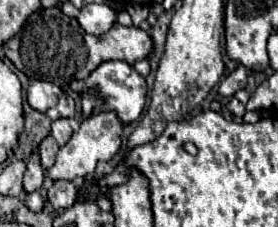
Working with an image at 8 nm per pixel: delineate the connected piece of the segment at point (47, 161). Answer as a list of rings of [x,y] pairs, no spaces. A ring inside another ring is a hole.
[[[48,135],[40,145],[38,145],[38,155],[40,155],[40,165],[44,169],[50,169],[54,165],[54,159],[56,159],[56,153],[58,153],[58,143],[52,135]]]

